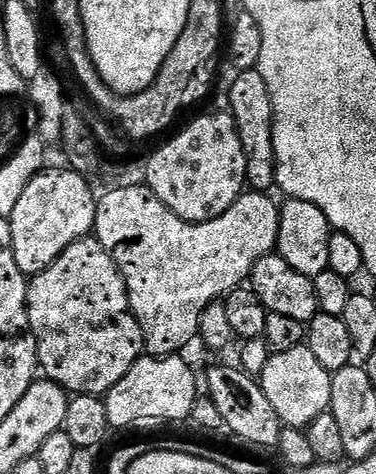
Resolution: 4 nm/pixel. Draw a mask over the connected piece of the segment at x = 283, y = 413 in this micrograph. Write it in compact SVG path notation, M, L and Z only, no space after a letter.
M308 344L296 346L287 352L270 353L269 363L259 381L267 400L271 400L271 408L275 408L282 423L289 428L307 428L333 405L333 374L319 364Z

